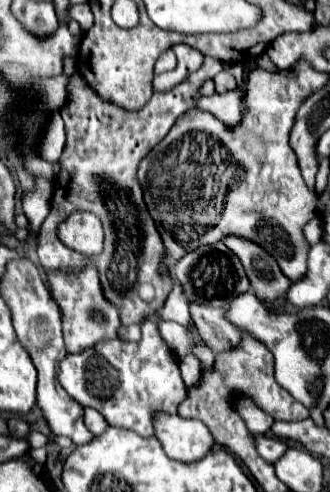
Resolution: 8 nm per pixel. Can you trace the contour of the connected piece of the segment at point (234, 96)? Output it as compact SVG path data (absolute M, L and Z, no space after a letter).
M231 90L231 92L227 92L227 94L203 96L203 98L197 102L197 106L203 108L203 110L209 110L209 112L215 114L221 122L225 122L225 126L233 128L233 126L239 126L239 122L241 122L239 100L241 100L239 90Z

